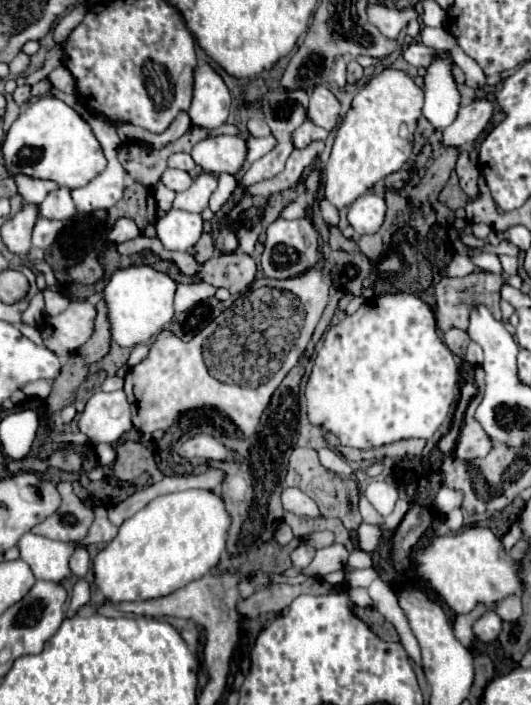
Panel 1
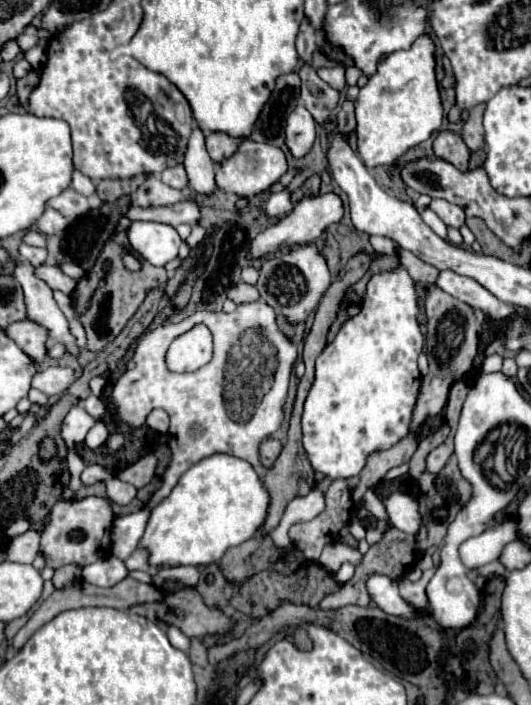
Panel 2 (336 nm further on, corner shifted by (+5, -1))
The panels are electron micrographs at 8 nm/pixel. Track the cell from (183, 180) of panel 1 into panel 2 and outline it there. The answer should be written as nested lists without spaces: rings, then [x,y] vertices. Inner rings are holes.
[[[147,176],[147,180],[139,186],[135,200],[141,208],[149,206],[171,206],[183,200],[183,192],[163,184],[157,176]]]

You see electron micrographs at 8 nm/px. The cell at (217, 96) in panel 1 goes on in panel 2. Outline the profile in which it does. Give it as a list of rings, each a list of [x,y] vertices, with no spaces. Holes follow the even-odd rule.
[[[195,126],[191,136],[189,136],[183,166],[185,166],[187,176],[189,176],[189,186],[195,192],[211,194],[215,190],[215,164],[207,154],[205,134],[199,126]]]

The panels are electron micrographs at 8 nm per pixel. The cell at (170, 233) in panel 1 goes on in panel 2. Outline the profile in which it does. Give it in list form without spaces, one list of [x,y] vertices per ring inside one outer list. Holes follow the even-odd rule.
[[[133,222],[129,226],[129,244],[135,254],[153,266],[165,266],[179,254],[181,238],[177,230],[161,222]]]

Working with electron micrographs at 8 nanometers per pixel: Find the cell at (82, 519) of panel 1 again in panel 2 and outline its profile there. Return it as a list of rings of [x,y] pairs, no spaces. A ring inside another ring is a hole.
[[[89,496],[89,498],[83,498],[83,500],[59,500],[55,506],[53,506],[53,512],[51,512],[51,522],[49,526],[43,530],[41,534],[41,550],[43,554],[49,558],[49,566],[51,568],[59,568],[59,566],[65,566],[65,564],[77,564],[77,566],[87,566],[103,556],[109,556],[105,554],[111,546],[111,540],[109,540],[109,534],[111,534],[111,524],[113,524],[113,512],[111,512],[111,504],[109,500],[105,498],[95,498],[95,496]]]

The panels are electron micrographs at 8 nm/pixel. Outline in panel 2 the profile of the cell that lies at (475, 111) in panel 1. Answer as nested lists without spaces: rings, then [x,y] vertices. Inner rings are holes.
[[[327,192],[327,194],[317,194],[317,196],[305,196],[303,200],[297,202],[297,208],[293,208],[293,212],[289,216],[285,216],[279,224],[267,228],[265,232],[261,232],[249,246],[249,258],[259,258],[263,254],[275,252],[277,248],[289,248],[293,244],[307,244],[313,242],[315,238],[319,238],[331,224],[341,222],[345,214],[345,206],[343,206],[343,198],[335,192]]]

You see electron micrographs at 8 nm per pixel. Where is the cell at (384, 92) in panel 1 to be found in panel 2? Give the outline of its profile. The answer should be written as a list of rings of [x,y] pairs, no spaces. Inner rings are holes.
[[[429,36],[417,38],[417,42],[413,42],[409,50],[399,50],[399,52],[389,54],[377,66],[377,72],[369,78],[369,82],[359,90],[359,96],[355,102],[357,154],[369,170],[377,166],[393,164],[411,146],[427,140],[431,132],[441,126],[443,108],[441,108],[441,98],[439,98],[439,88],[437,88],[437,78],[435,78],[435,54],[433,52],[435,52],[435,46]]]

